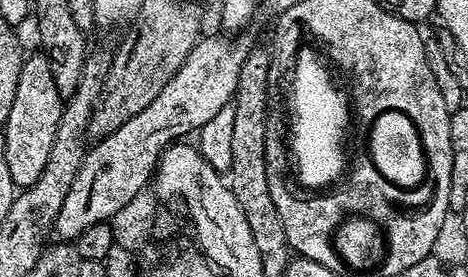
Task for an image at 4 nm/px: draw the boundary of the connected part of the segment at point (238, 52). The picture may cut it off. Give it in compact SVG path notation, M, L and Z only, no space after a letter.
M204 35L193 46L185 62L165 82L161 94L145 106L141 114L133 114L125 126L117 126L113 134L96 139L86 149L81 170L61 202L61 210L55 218L53 232L63 242L74 241L81 230L89 230L102 220L111 222L123 206L128 205L137 192L152 183L153 173L164 148L182 141L192 132L198 133L213 118L217 118L223 107L235 98L237 82L241 78L241 66L245 62L249 44L235 40L230 44L219 36Z

